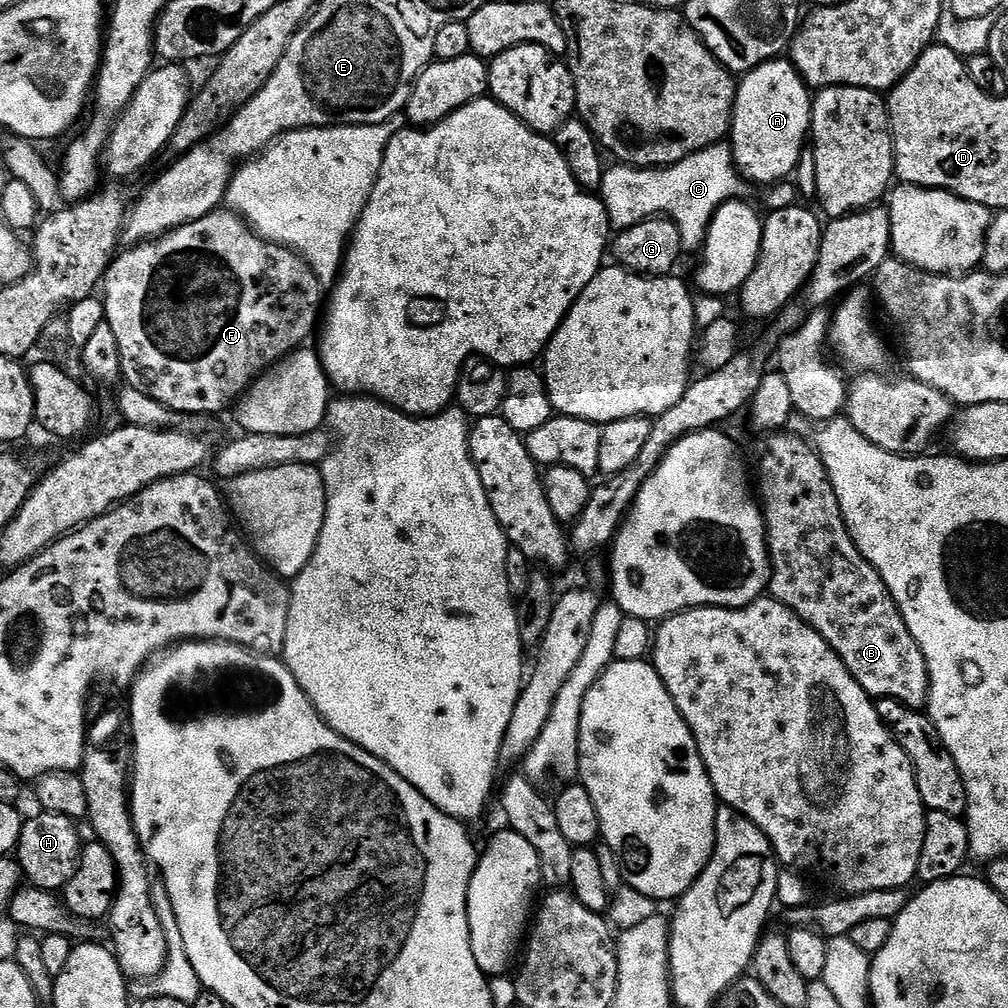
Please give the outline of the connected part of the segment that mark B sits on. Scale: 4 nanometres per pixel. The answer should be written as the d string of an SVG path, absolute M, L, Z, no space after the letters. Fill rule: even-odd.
M772 434L767 437L768 453L760 460L760 492L758 488L758 503L764 513L764 533L768 539L770 575L768 577L767 591L770 593L771 599L785 604L788 609L798 614L798 618L805 620L815 632L822 634L824 641L842 658L846 670L850 670L850 674L856 679L858 686L862 686L862 690L866 690L869 696L882 700L897 700L911 708L923 709L928 703L930 682L928 681L926 658L922 654L918 642L914 642L914 638L910 634L910 630L900 613L900 607L894 602L890 590L882 582L882 578L874 570L874 566L870 566L870 562L866 562L866 558L860 553L858 546L852 541L852 536L848 533L848 527L840 509L840 503L834 494L834 486L828 481L826 466L822 466L822 458L816 453L815 448L812 447L807 439L804 439L804 441L799 440L796 436L784 435L788 434Z

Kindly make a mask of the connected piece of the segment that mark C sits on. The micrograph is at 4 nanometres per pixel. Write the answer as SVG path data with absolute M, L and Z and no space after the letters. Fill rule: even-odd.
M727 143L712 144L701 152L690 154L666 168L609 167L598 189L604 201L608 223L613 229L623 230L638 226L638 222L653 218L667 218L678 226L685 250L699 249L708 233L712 216L728 200L741 194L742 177L732 161L732 149Z

